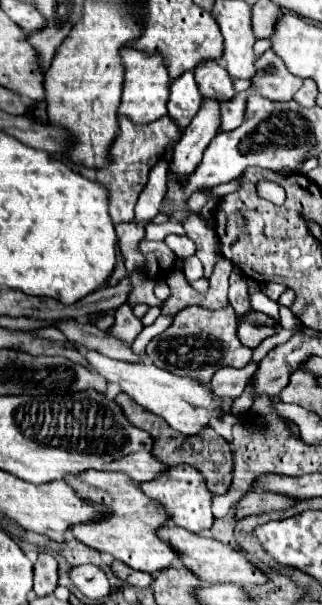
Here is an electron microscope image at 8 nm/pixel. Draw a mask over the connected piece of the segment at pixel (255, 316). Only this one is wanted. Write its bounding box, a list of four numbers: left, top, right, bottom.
[238,308,278,328]

